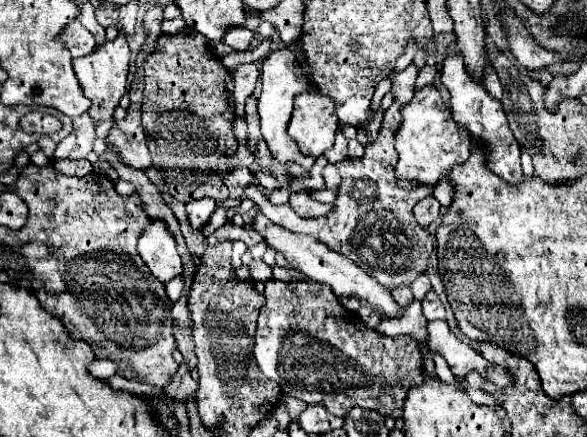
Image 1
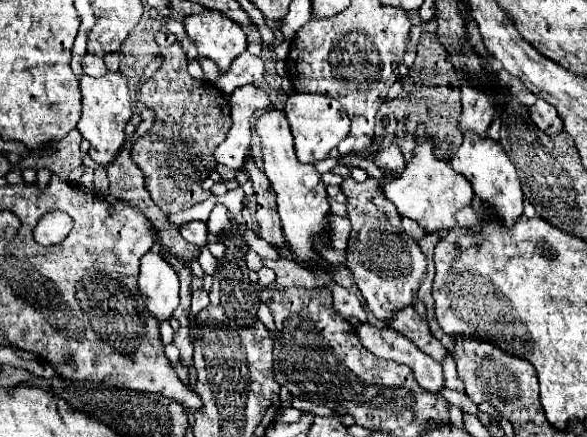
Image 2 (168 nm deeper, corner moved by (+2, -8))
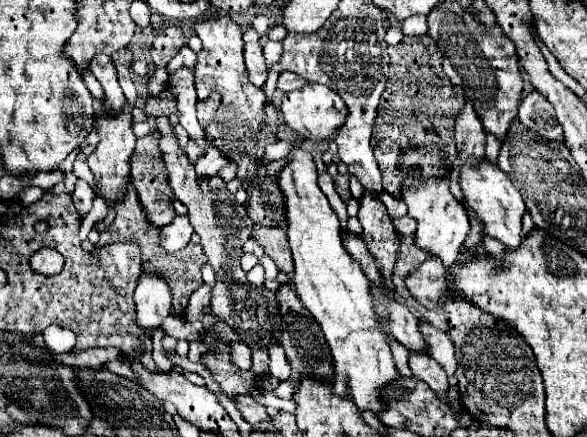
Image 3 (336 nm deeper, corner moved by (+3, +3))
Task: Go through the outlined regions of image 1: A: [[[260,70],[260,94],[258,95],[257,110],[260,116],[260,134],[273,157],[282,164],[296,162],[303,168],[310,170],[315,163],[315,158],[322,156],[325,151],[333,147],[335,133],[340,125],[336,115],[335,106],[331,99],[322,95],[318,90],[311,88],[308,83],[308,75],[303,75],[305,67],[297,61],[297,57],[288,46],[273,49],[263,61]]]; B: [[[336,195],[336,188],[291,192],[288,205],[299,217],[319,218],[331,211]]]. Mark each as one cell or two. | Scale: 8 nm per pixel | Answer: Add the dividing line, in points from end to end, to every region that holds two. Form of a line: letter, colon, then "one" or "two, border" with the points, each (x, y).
A: two, border (309, 89), (294, 98), (286, 132), (303, 154), (314, 158)
B: two, border (305, 192), (315, 200), (331, 204)

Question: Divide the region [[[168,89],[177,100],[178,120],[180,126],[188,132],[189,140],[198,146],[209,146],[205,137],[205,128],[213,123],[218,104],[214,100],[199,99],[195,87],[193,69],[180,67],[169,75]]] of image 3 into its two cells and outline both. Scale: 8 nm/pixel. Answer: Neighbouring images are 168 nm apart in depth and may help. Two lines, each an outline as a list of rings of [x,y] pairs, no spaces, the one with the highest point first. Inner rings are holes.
[[[180,67],[169,75],[168,89],[177,100],[178,120],[180,126],[188,132],[189,140],[193,140],[198,146],[209,146],[205,137],[205,128],[200,126],[197,119],[197,91],[193,69]]]
[[[197,99],[196,109],[197,109],[197,119],[200,126],[207,128],[208,125],[213,123],[213,118],[215,117],[218,104],[220,102],[214,102],[214,100]]]

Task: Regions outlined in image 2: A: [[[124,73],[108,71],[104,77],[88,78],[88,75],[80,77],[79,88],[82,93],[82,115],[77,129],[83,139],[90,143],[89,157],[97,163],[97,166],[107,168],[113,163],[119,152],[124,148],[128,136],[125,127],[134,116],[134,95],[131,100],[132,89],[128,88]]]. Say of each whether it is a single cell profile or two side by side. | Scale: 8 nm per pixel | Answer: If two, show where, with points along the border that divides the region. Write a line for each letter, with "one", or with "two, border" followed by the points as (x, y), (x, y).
A: one

